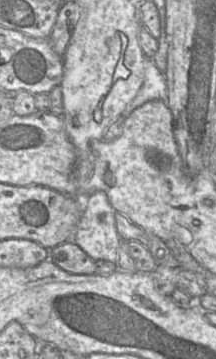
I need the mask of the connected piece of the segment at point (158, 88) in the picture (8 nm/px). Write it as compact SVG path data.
M153 58L145 59L143 84L135 98L126 106L122 115L127 118L131 112L150 100L163 100L167 103L167 84L164 72L154 63Z

